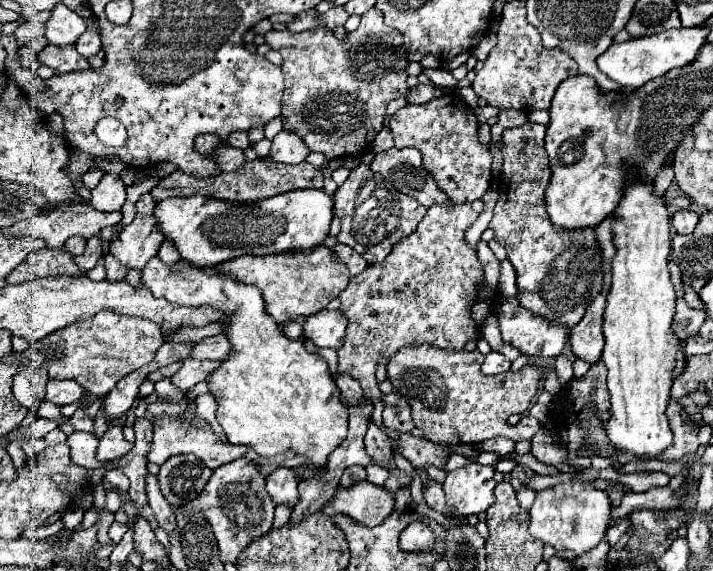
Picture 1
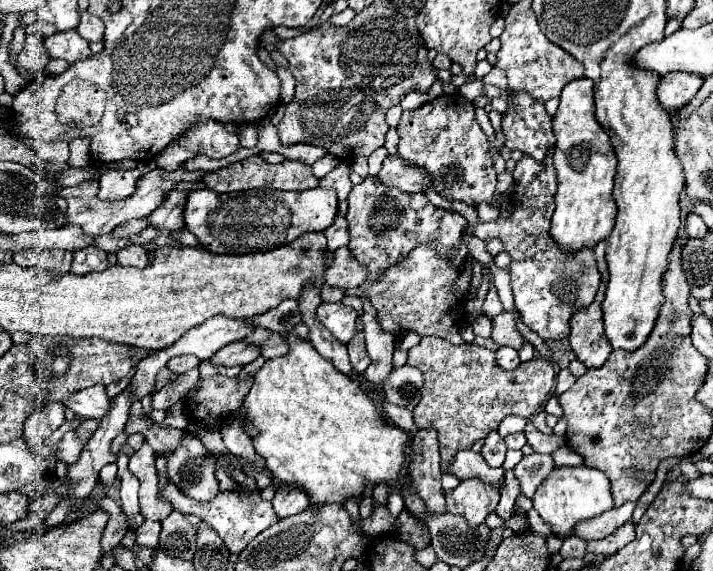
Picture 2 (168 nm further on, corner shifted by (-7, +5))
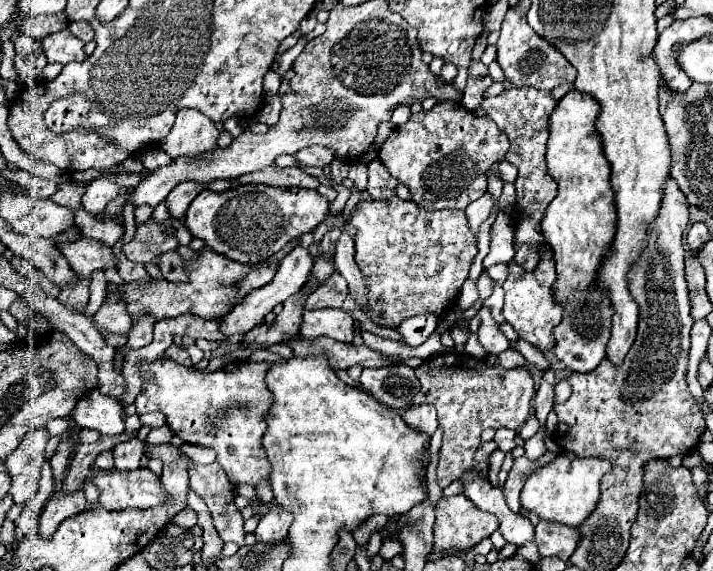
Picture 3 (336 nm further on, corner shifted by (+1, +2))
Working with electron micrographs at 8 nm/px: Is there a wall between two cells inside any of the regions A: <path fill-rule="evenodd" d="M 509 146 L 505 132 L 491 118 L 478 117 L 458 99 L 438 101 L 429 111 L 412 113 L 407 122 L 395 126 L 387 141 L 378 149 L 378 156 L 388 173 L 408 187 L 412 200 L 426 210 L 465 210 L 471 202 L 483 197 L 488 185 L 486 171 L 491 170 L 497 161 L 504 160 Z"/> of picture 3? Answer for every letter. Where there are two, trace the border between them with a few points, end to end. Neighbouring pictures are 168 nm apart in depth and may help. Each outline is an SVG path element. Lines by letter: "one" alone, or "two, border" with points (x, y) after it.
A: one

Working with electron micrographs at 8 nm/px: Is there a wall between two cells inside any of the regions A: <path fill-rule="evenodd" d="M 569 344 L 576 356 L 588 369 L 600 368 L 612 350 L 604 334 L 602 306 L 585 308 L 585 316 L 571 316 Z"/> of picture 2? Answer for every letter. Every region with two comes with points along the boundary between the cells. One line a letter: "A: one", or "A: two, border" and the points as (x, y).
A: one

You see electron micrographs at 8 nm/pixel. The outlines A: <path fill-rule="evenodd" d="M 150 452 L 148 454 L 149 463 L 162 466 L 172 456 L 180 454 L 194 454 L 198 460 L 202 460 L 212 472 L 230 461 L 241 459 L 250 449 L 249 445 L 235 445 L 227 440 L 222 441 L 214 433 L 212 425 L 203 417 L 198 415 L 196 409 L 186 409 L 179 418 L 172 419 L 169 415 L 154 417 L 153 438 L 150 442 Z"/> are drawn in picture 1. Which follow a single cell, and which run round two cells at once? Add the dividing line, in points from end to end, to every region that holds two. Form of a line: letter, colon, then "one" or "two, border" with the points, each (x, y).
A: one

